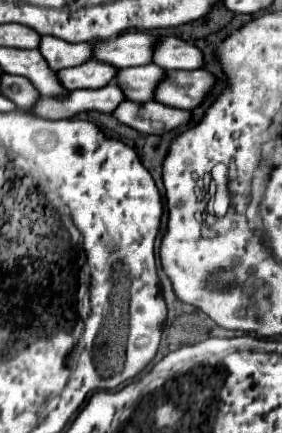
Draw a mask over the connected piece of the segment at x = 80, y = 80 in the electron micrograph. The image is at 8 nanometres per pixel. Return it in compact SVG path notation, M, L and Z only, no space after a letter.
M90 59L82 67L62 69L62 71L58 71L58 75L60 75L64 87L68 87L70 91L100 89L100 87L106 87L118 75L118 69L114 65Z

